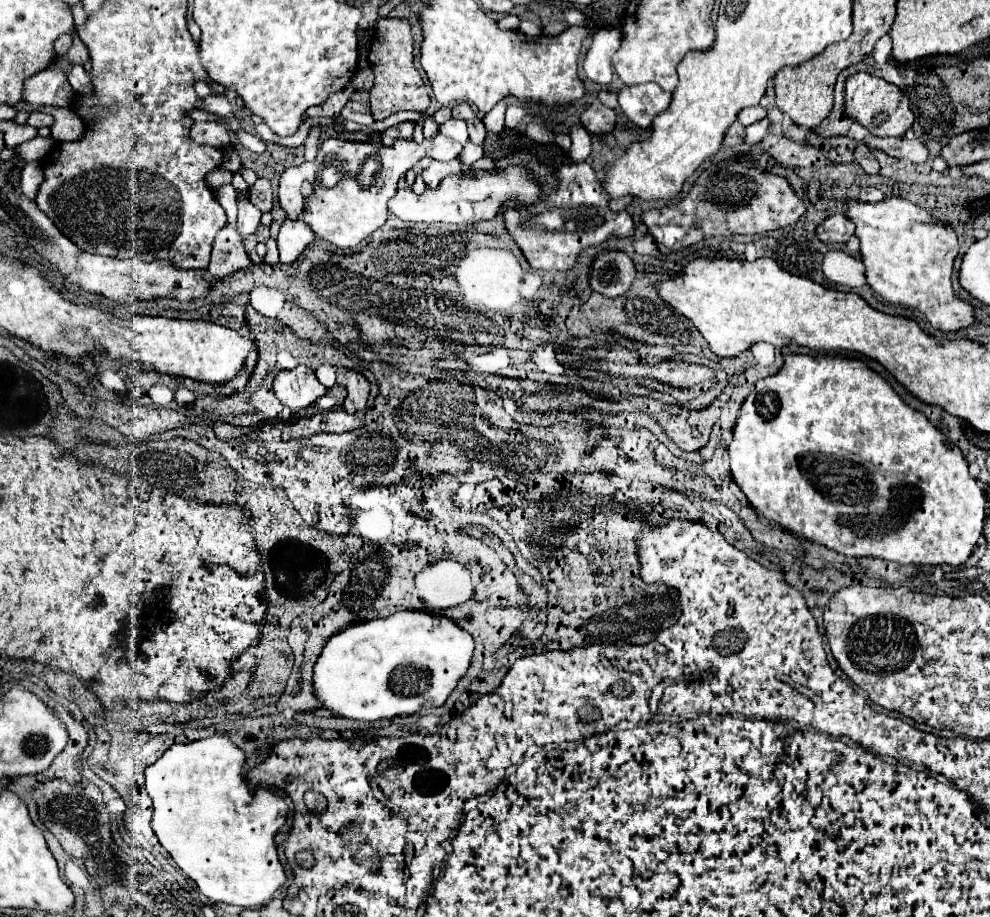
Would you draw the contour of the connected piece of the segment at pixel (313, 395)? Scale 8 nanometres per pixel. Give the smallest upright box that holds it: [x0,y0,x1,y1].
[274,366,326,412]

